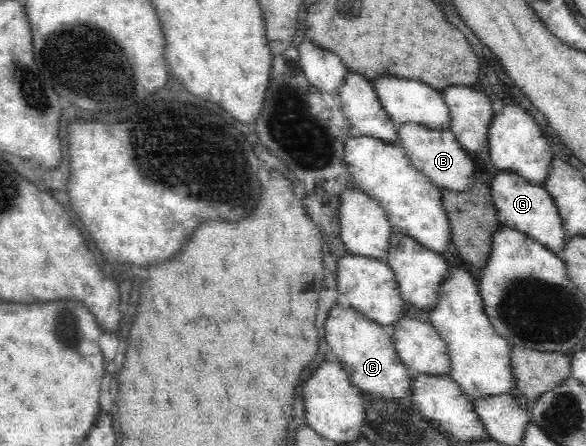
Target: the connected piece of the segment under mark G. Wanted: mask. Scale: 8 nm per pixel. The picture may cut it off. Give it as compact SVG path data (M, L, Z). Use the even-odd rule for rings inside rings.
M499 170L489 187L491 198L500 225L511 227L529 235L558 254L566 239L553 199L544 186L531 184L521 175L510 170Z

